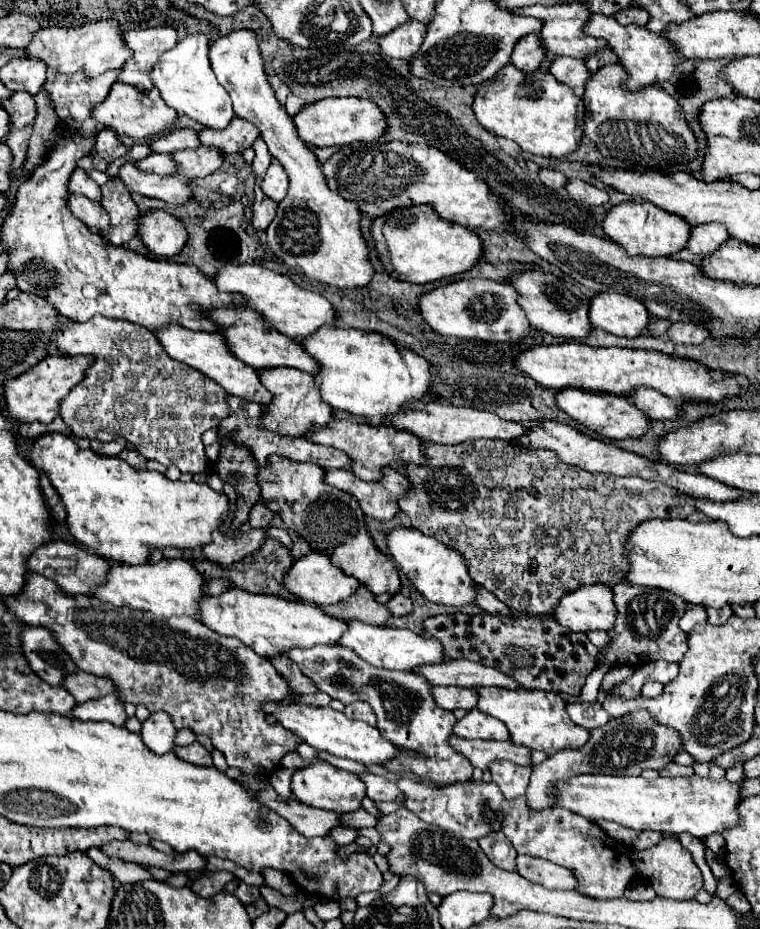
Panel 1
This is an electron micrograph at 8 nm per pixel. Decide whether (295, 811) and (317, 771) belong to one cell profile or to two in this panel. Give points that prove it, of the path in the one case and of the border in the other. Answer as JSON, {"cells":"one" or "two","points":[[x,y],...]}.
{"cells":"two","points":[[293,797],[304,804],[308,804],[308,806],[323,808],[324,810],[335,810],[344,814]]}

